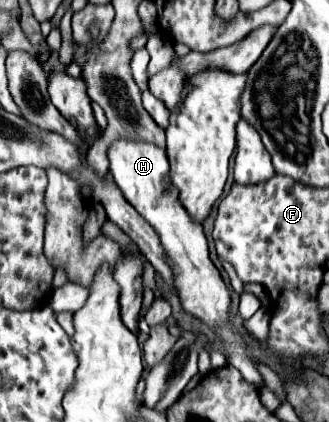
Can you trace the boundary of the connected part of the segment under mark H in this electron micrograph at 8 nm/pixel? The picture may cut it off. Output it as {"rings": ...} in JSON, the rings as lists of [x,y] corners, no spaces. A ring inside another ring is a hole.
{"rings":[[[119,140],[109,148],[111,174],[115,184],[121,188],[125,200],[141,214],[141,218],[155,230],[159,242],[163,246],[165,258],[173,272],[173,284],[181,298],[181,306],[187,314],[205,322],[219,340],[223,340],[225,350],[229,352],[227,364],[235,366],[245,380],[249,380],[255,388],[263,388],[263,376],[259,374],[255,360],[247,356],[247,346],[241,336],[233,330],[229,322],[229,290],[209,258],[207,238],[199,222],[193,222],[189,212],[181,206],[177,198],[177,190],[169,182],[169,160],[163,148],[157,148],[147,142],[129,142]]]}

